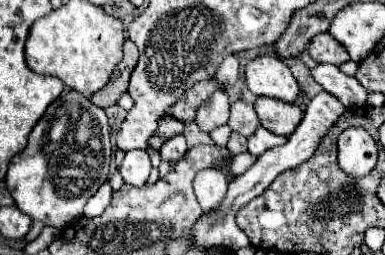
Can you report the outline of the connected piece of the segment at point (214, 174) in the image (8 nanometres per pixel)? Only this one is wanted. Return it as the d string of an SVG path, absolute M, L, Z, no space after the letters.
M207 168L205 172L199 172L195 176L195 182L193 182L195 196L205 214L211 214L217 208L221 208L221 202L227 194L227 184L229 184L229 180L213 168Z

